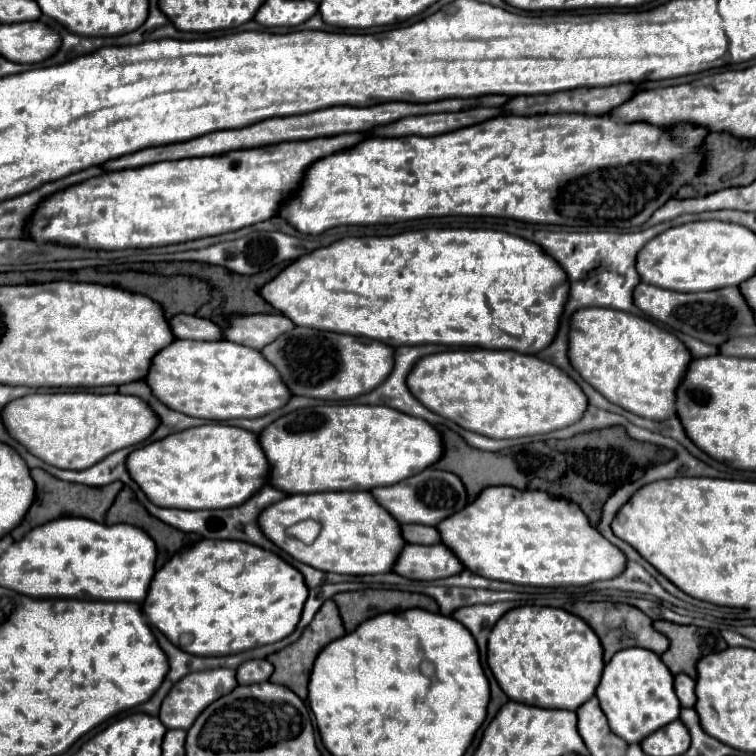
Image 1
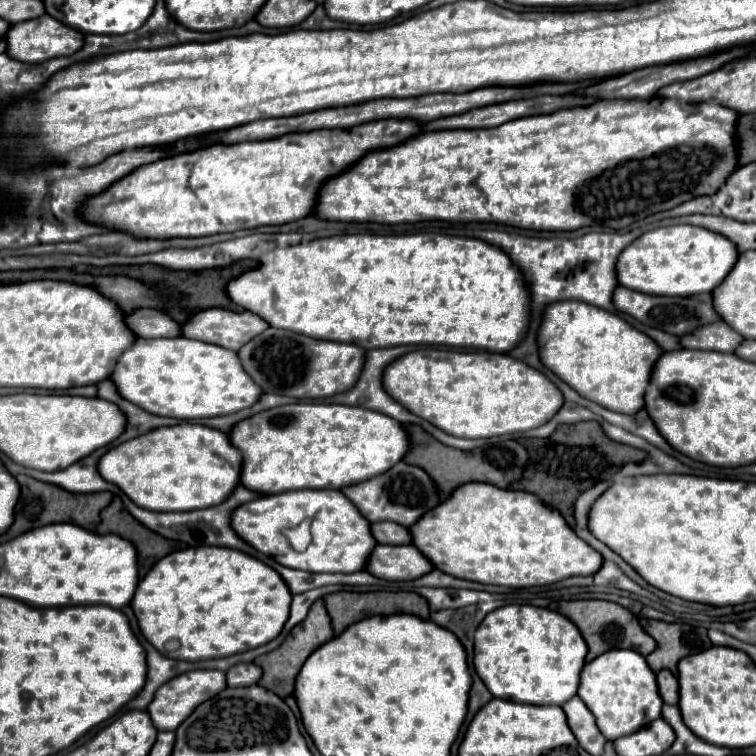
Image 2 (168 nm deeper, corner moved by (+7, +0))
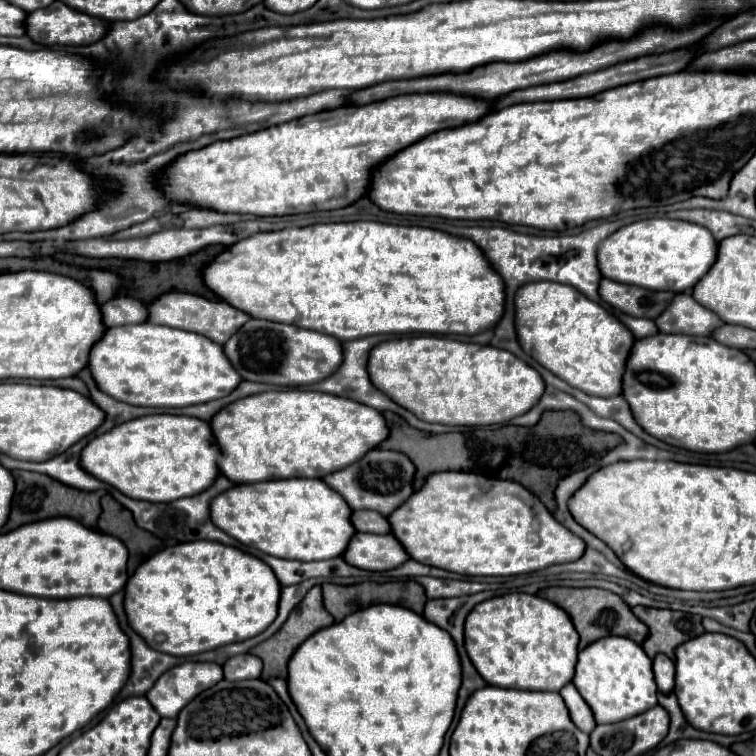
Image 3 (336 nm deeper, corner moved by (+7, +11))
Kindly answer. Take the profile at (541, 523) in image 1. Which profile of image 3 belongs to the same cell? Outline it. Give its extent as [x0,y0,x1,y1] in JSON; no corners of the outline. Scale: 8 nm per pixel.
[388,472,586,576]

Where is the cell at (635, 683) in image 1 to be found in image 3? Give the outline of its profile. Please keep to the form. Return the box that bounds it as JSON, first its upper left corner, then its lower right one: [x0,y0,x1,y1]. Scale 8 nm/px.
[572,636,658,724]

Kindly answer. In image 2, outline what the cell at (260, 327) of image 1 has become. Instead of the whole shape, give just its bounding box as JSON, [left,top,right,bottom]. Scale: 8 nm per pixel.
[182,309,268,351]

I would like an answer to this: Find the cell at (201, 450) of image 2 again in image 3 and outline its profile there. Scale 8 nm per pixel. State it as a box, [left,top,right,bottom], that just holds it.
[82,414,220,502]

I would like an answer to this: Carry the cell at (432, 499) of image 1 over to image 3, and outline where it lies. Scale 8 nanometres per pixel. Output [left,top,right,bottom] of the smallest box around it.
[324,450,416,516]

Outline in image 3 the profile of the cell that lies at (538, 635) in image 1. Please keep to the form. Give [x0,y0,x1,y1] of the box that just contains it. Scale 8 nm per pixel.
[464,594,580,692]

